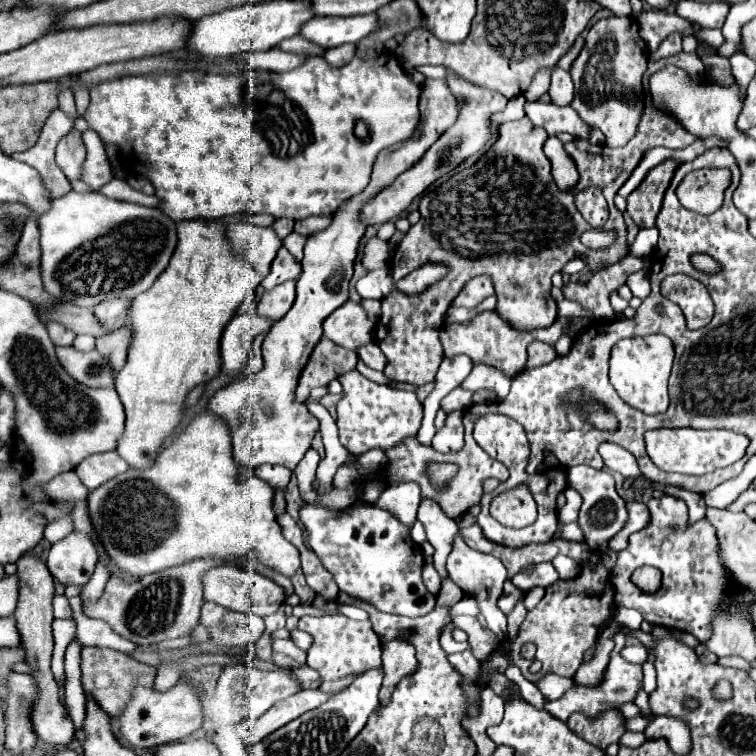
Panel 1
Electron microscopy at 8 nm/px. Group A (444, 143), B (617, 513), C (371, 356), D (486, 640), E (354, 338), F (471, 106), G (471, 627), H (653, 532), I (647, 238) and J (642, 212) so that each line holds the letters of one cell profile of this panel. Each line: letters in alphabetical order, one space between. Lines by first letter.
A F
B
C
D G
E
H
I
J

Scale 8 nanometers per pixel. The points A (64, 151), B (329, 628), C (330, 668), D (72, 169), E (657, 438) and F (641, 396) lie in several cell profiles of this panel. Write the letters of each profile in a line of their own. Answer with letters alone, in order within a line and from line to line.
A D
B C
E
F

